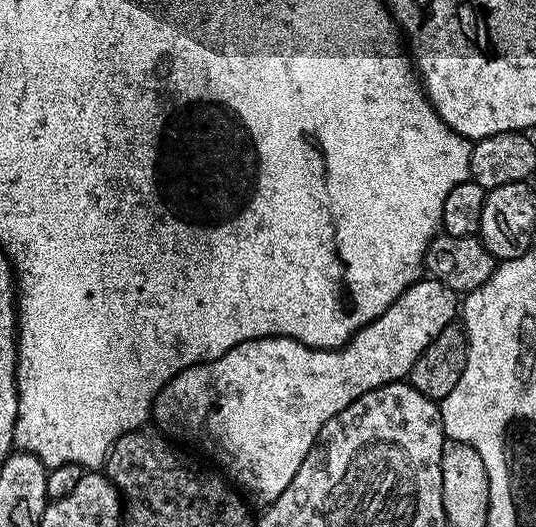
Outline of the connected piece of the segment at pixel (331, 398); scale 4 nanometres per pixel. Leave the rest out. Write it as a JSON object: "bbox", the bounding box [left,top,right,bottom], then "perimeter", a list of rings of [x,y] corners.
{"bbox":[154,276,460,508],"perimeter":[[[427,276],[401,292],[398,300],[389,304],[389,308],[385,308],[377,320],[361,327],[337,350],[318,350],[292,338],[245,340],[229,348],[225,356],[185,368],[169,379],[155,398],[154,425],[168,438],[180,443],[188,442],[183,444],[196,446],[201,453],[208,454],[216,462],[214,465],[252,503],[255,501],[259,508],[266,508],[277,500],[277,496],[281,496],[281,492],[285,492],[285,488],[289,488],[293,476],[297,476],[297,468],[305,464],[305,456],[309,456],[321,428],[325,428],[325,424],[329,424],[337,412],[349,408],[353,400],[365,396],[365,392],[373,392],[373,388],[406,379],[417,356],[429,348],[431,341],[446,326],[456,321],[460,306],[460,299],[454,290]]]}

